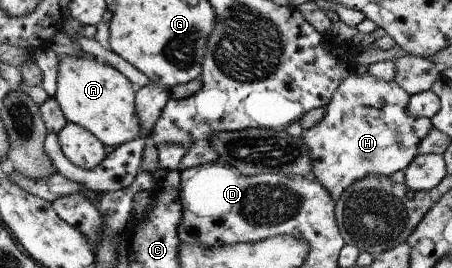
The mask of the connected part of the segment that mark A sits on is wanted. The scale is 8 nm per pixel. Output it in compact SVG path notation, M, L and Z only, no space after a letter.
M86 54L57 58L57 89L53 97L68 122L85 127L109 150L139 137L132 82L114 66Z

